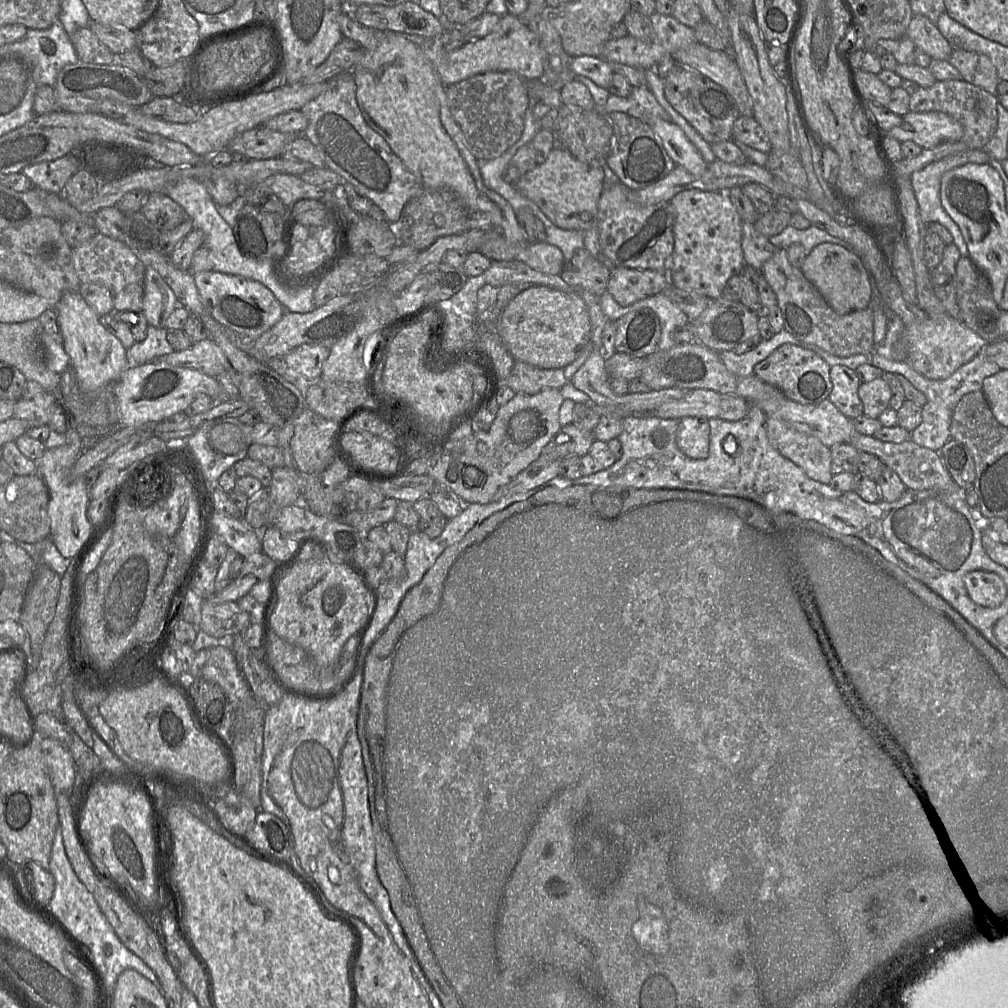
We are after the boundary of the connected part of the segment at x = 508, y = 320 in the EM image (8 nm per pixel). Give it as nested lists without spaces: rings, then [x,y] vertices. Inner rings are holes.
[[[531,286],[517,294],[504,308],[499,333],[514,360],[542,369],[564,368],[590,342],[588,309],[578,292],[565,293],[546,286]]]

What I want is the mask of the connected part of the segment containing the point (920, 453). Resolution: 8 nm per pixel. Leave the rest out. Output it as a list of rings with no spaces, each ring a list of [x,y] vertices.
[[[856,434],[850,441],[859,452],[868,452],[877,456],[886,467],[892,469],[901,479],[907,490],[947,491],[956,485],[951,475],[945,468],[937,451],[920,446],[908,439],[901,443],[883,442],[874,436]]]

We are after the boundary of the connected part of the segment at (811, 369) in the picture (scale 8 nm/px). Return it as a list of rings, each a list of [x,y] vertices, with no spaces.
[[[786,343],[754,366],[754,375],[778,388],[788,399],[801,404],[819,404],[832,390],[828,363],[814,351]]]

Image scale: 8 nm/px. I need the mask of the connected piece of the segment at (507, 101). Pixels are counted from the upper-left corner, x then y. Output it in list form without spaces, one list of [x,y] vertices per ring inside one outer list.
[[[512,71],[485,72],[446,86],[449,110],[477,160],[497,158],[520,139],[530,102],[526,81]]]

